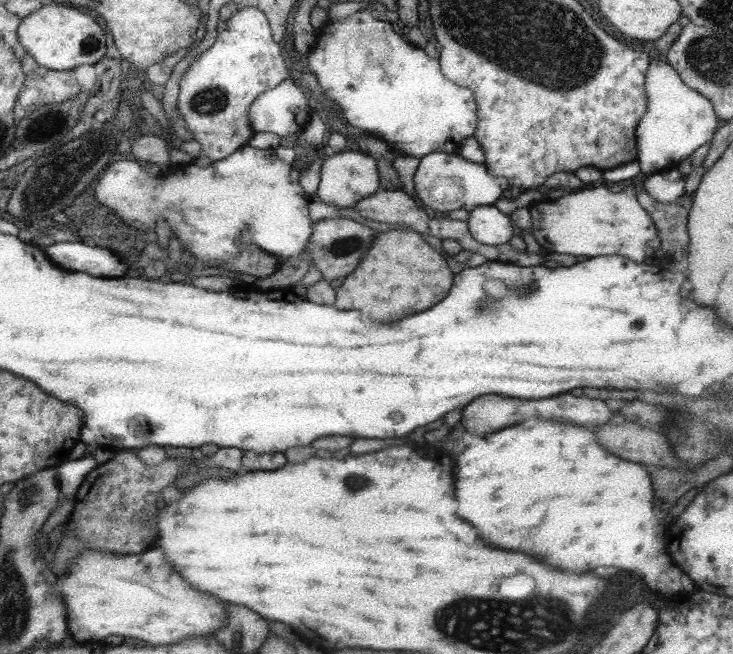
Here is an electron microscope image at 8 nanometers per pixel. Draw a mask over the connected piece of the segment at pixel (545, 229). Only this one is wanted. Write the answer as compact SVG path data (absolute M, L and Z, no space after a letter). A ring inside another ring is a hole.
M591 188L567 194L555 202L536 202L527 207L531 233L545 250L569 256L605 256L617 254L633 262L655 261L660 253L660 239L649 222L648 212L636 199L633 188L609 192L607 188Z

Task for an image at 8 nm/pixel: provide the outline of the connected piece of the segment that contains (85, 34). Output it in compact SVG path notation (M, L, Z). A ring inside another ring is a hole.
M45 5L20 19L18 34L21 46L37 65L51 71L69 71L83 64L94 66L105 52L105 36L96 22L77 10L63 6Z

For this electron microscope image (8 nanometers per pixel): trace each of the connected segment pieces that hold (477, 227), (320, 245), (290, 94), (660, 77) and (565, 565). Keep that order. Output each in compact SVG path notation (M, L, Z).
M481 205L471 209L466 223L471 238L479 244L505 244L514 234L511 218L494 205Z
M343 217L318 220L312 224L312 234L308 244L297 256L307 260L313 268L317 268L321 273L321 278L327 282L341 276L345 277L345 274L349 274L357 266L359 256L369 248L373 232L361 226L361 223Z
M295 76L278 84L275 89L266 91L248 108L249 123L253 134L256 132L271 132L275 136L287 136L293 132L299 132L308 121L311 108L315 105L314 100L297 83Z
M659 55L651 57L646 78L648 104L645 114L639 120L637 128L637 144L641 144L637 162L641 172L653 173L675 169L675 162L689 157L707 140L711 141L717 128L717 118L712 102L701 96L696 90L688 88L680 79L679 74Z
M533 418L517 426L503 427L487 438L465 431L461 438L465 448L455 460L457 516L473 524L487 544L525 552L537 560L547 560L545 564L553 568L571 572L587 572L597 566L633 570L633 574L643 578L647 588L663 598L695 592L687 574L671 566L663 550L663 522L655 520L649 474L636 462L609 454L597 444L593 432L559 420Z

